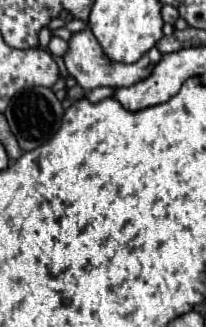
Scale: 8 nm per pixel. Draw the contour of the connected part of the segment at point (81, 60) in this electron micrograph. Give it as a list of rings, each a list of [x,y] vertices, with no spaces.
[[[86,28],[84,32],[80,34],[74,34],[70,40],[68,40],[68,52],[64,56],[64,62],[66,62],[66,68],[70,72],[70,76],[76,78],[78,86],[84,88],[84,92],[90,92],[98,86],[130,86],[130,84],[136,84],[138,80],[144,80],[146,76],[150,76],[150,72],[154,70],[154,64],[158,64],[158,60],[162,60],[162,52],[158,48],[152,48],[150,52],[146,52],[138,62],[134,64],[122,64],[122,62],[114,62],[110,60],[104,52],[102,52],[102,46],[98,44],[96,36]]]

